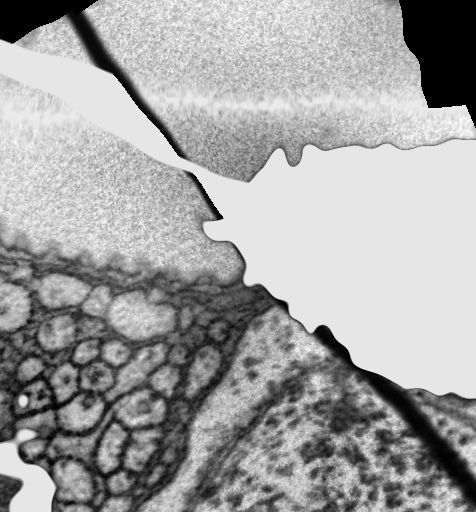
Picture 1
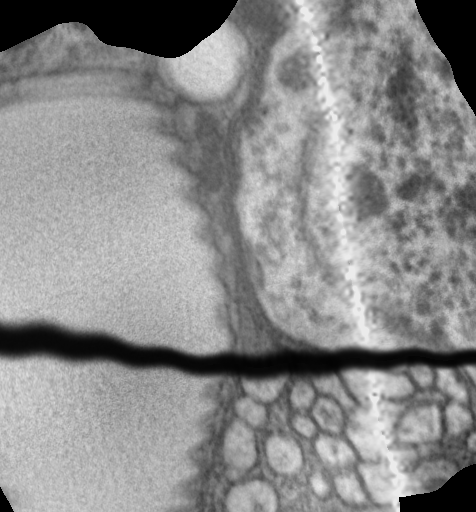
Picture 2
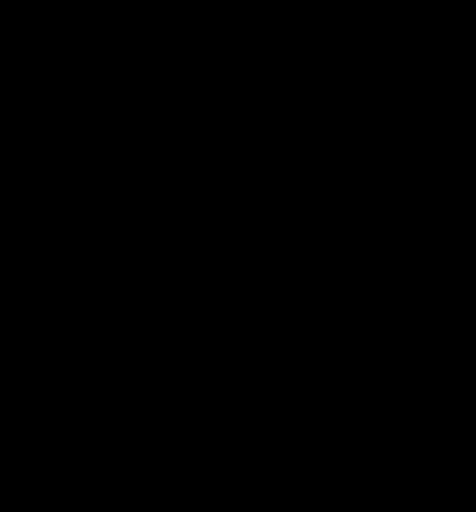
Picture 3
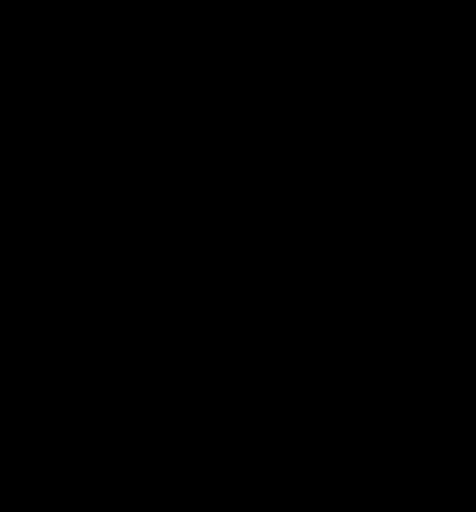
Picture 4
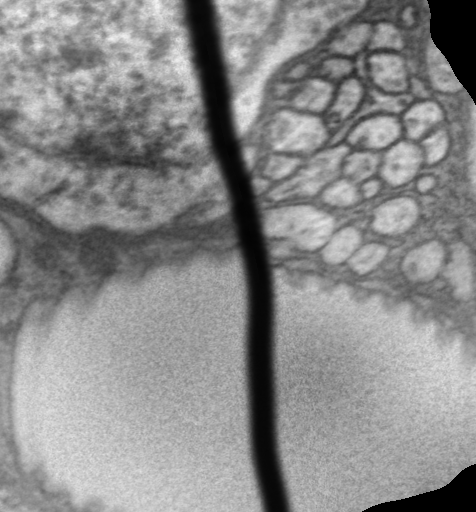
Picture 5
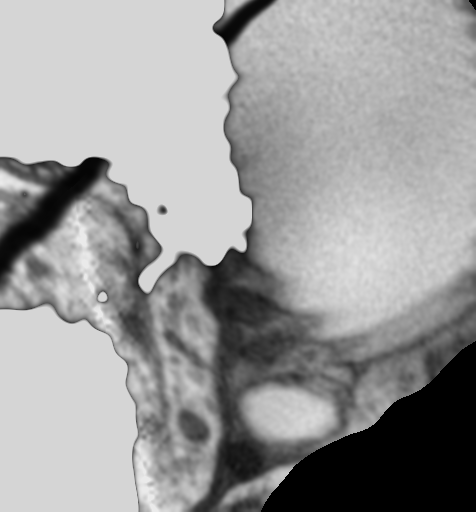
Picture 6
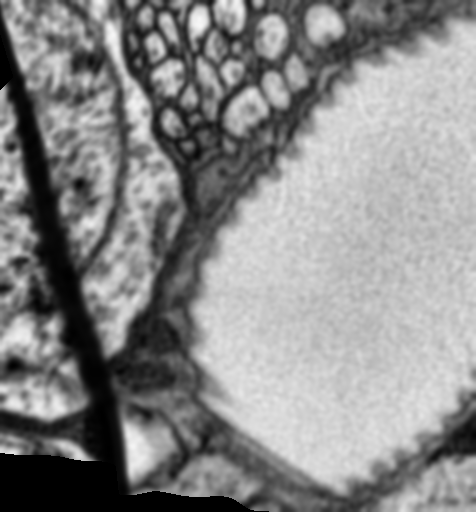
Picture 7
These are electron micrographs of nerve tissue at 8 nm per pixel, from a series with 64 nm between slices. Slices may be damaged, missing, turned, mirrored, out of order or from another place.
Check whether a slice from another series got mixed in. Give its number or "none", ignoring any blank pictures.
none

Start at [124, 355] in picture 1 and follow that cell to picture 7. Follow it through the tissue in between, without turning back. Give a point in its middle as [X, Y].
[233, 70]

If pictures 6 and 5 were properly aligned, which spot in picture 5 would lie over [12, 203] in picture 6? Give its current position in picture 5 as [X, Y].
[257, 43]

